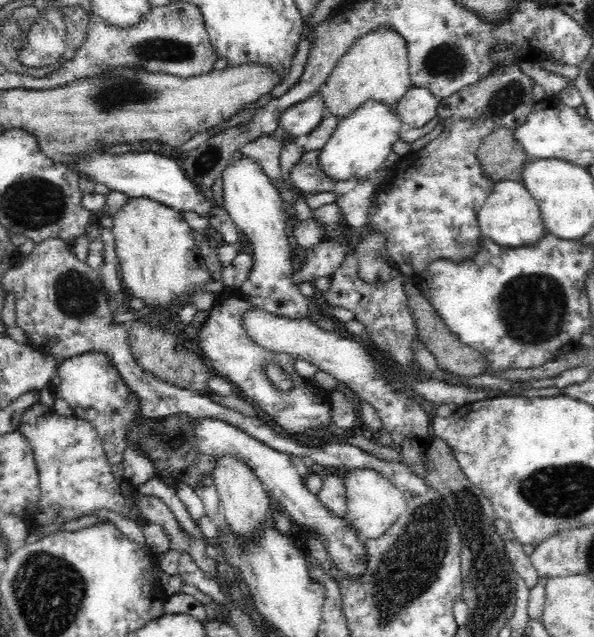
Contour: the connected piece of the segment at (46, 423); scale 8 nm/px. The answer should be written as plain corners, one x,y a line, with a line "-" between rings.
39,401
23,412
17,430
27,437
33,449
40,485
37,510
32,516
25,517
27,524
34,522
37,527
41,527
41,524
55,522
59,516
65,523
93,514
99,508
112,510
134,520
139,518
137,506
134,506
129,496
132,485
113,476
112,464
105,456
101,437
91,423
75,416
58,415

